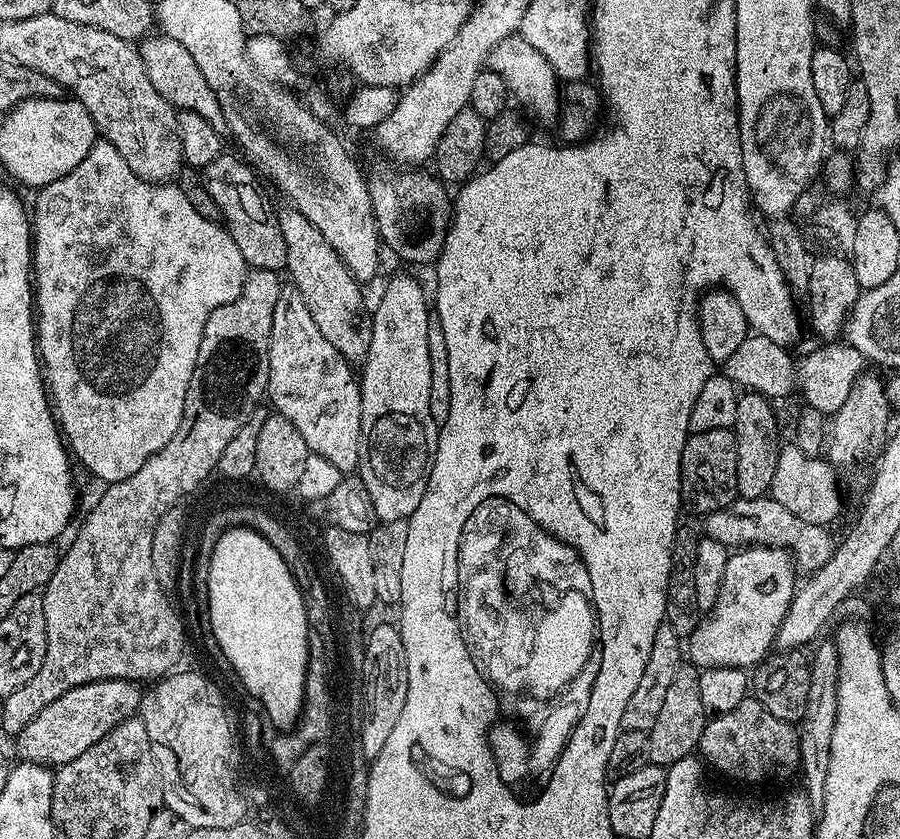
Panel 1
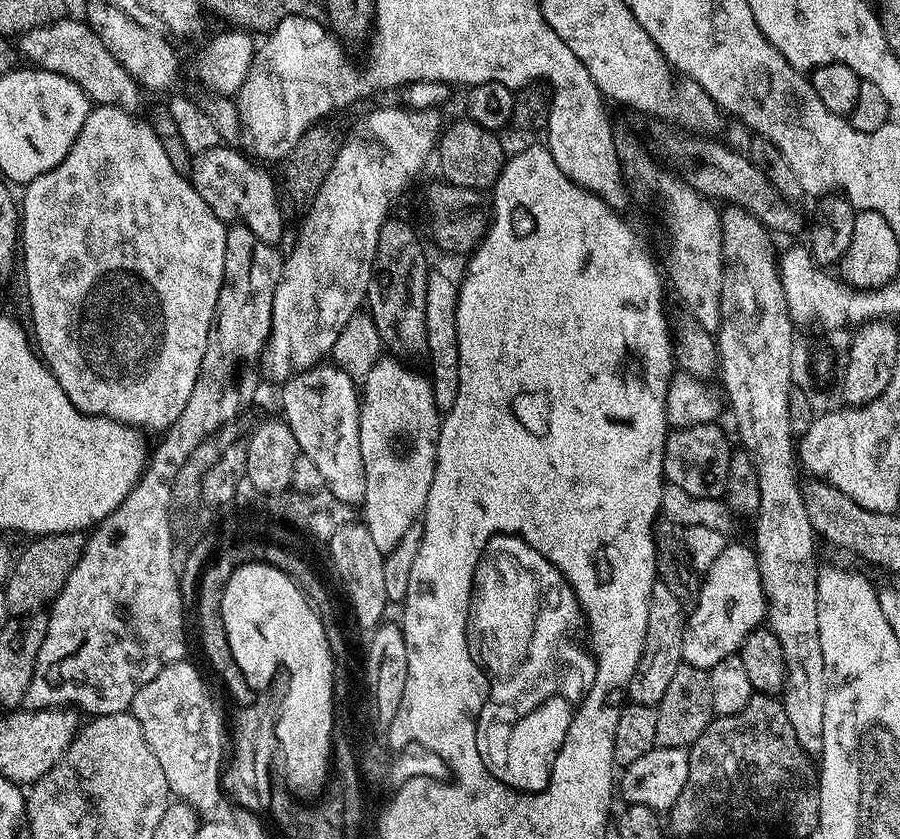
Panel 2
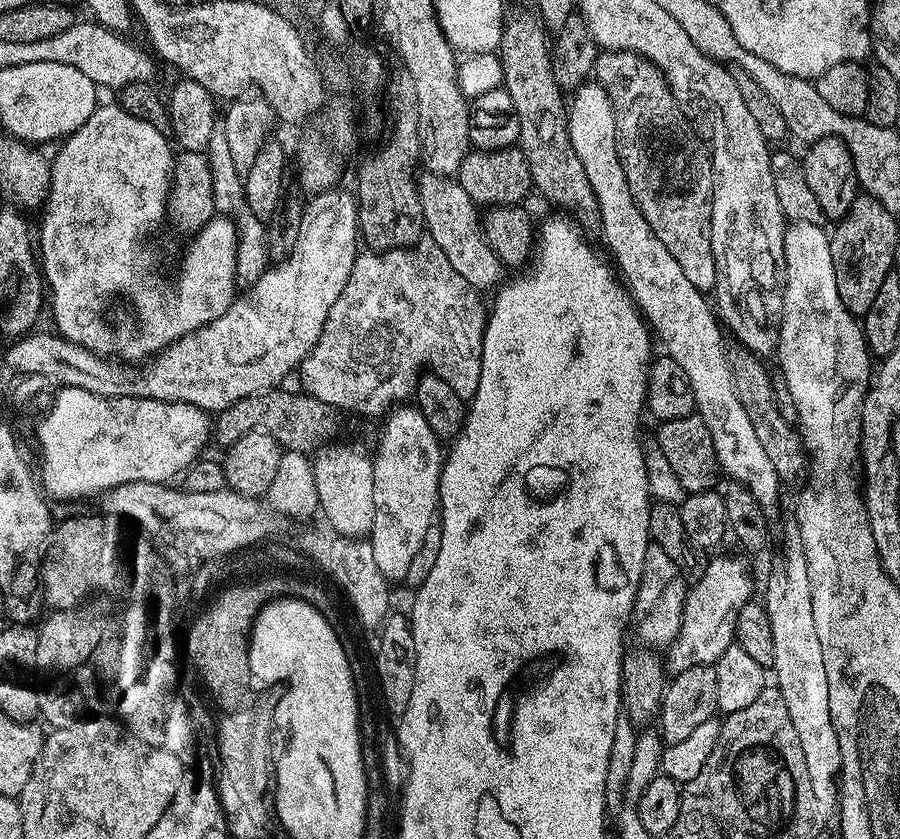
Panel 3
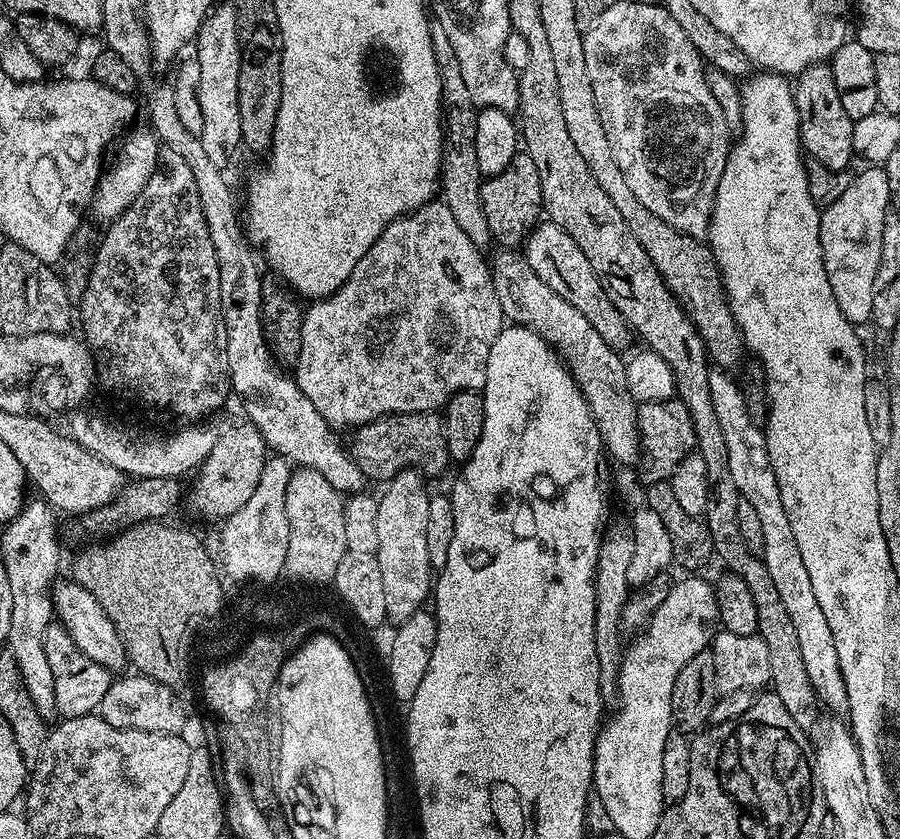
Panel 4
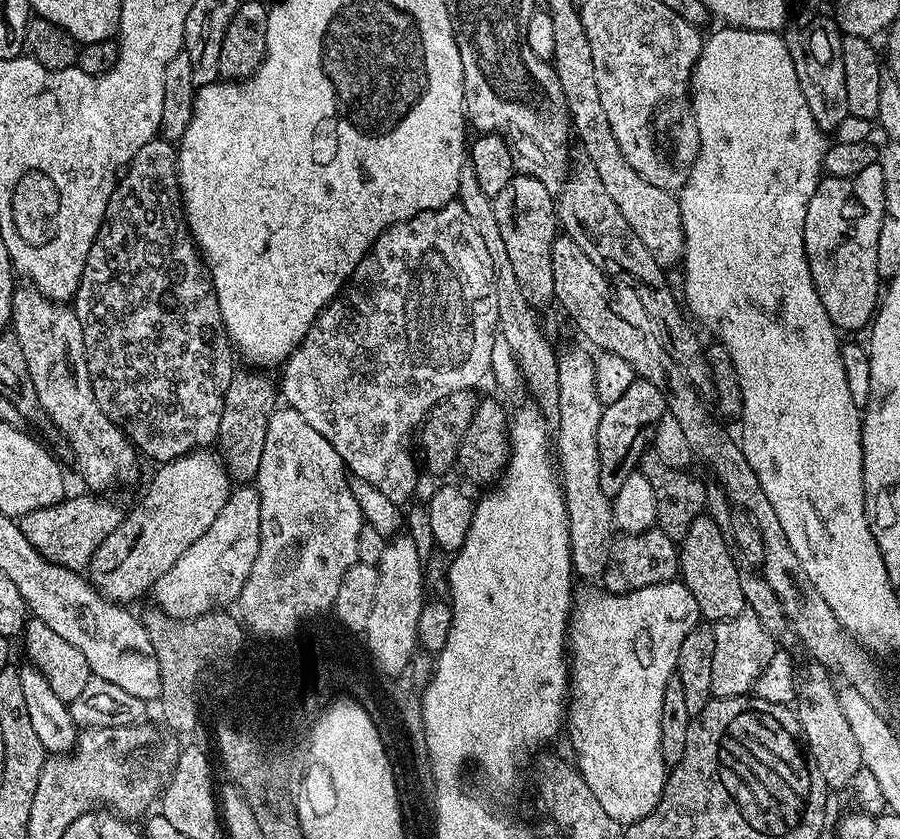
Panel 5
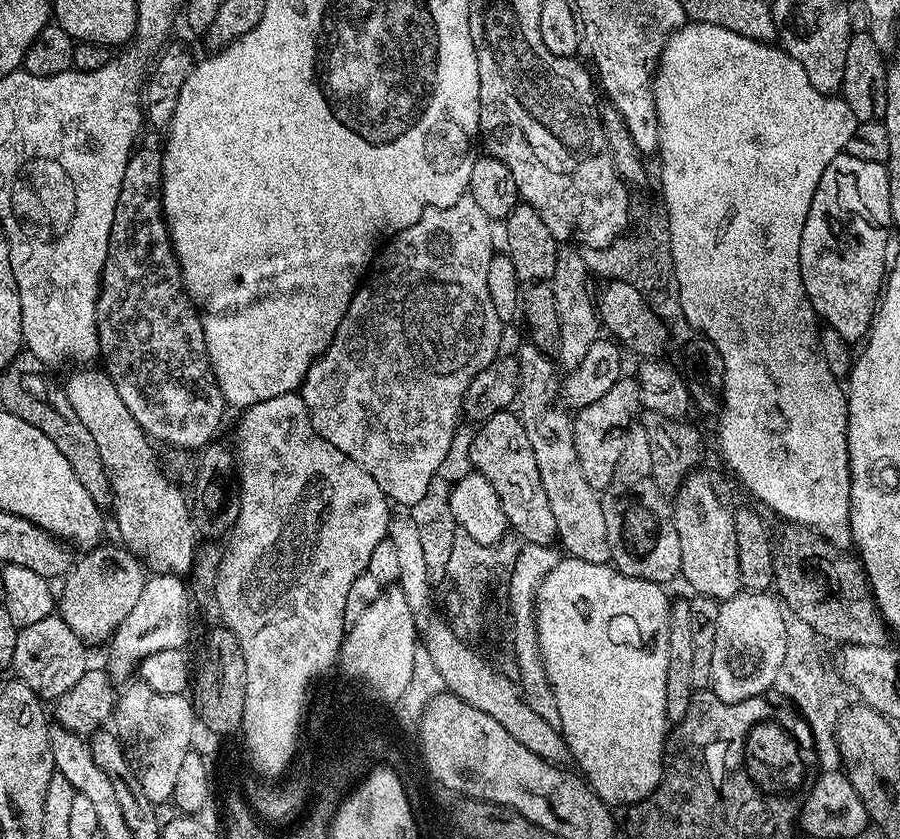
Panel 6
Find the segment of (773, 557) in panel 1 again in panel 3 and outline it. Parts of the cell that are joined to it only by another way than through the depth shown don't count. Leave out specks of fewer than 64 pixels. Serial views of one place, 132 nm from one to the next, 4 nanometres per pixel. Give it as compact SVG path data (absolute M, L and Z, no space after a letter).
M716 556L709 564L707 561L698 579L700 581L696 585L688 588L678 638L674 638L672 645L666 649L666 668L672 674L690 666L715 665L716 660L726 654L726 650L736 639L738 610L742 610L742 606L753 599L748 568L732 556Z

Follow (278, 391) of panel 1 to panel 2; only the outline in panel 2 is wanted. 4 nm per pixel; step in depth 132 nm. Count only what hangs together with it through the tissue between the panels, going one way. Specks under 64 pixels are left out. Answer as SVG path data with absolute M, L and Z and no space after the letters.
M319 362L310 368L297 371L283 381L281 388L284 389L280 392L280 404L284 407L283 419L294 434L302 455L310 458L314 466L318 466L318 471L324 479L324 488L330 494L334 494L334 498L353 506L360 506L363 505L366 494L366 470L360 445L361 397L358 395L356 384L357 381L337 368L335 363Z

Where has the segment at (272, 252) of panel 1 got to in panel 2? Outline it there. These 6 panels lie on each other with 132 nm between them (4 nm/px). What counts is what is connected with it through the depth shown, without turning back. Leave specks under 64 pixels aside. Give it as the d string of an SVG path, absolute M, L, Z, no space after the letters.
M221 146L205 152L195 153L192 157L192 175L190 183L196 187L204 204L220 222L242 222L262 242L279 245L284 236L284 214L280 210L280 196L276 193L278 184L272 181L267 167L255 168L253 161L239 147Z

